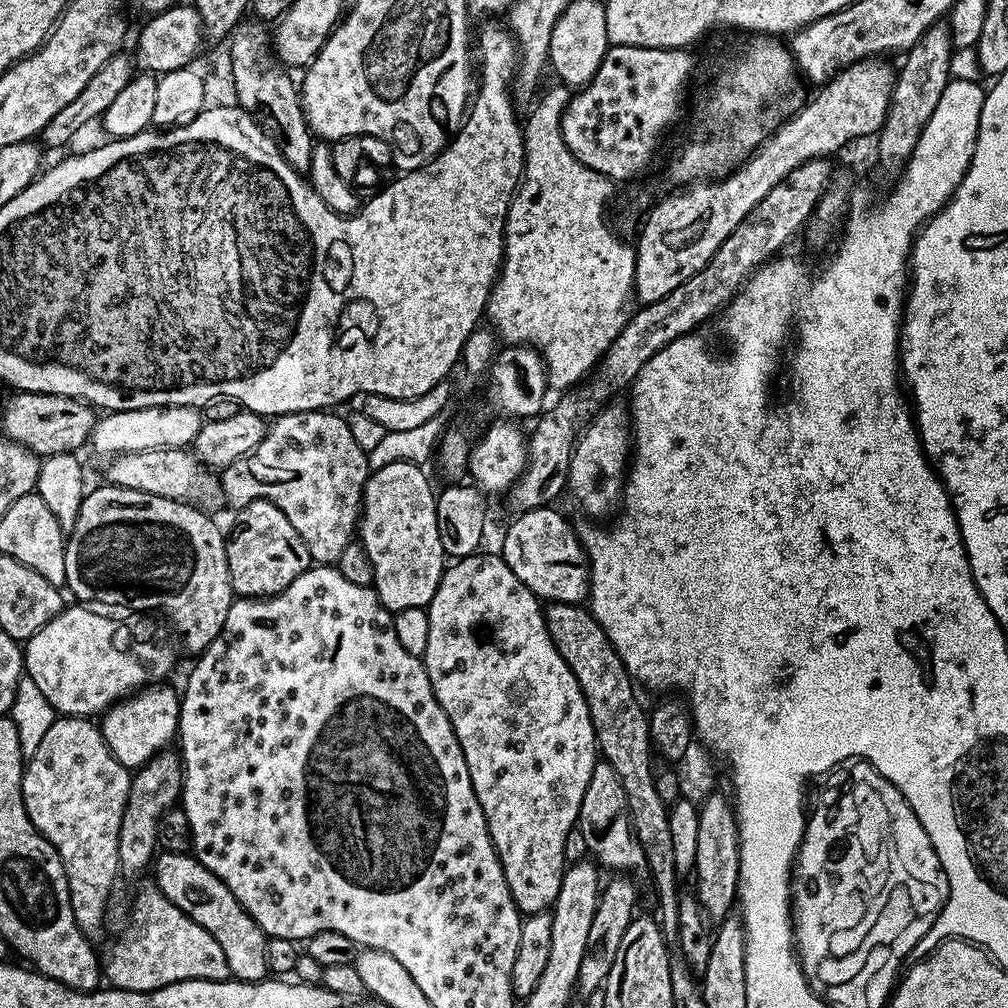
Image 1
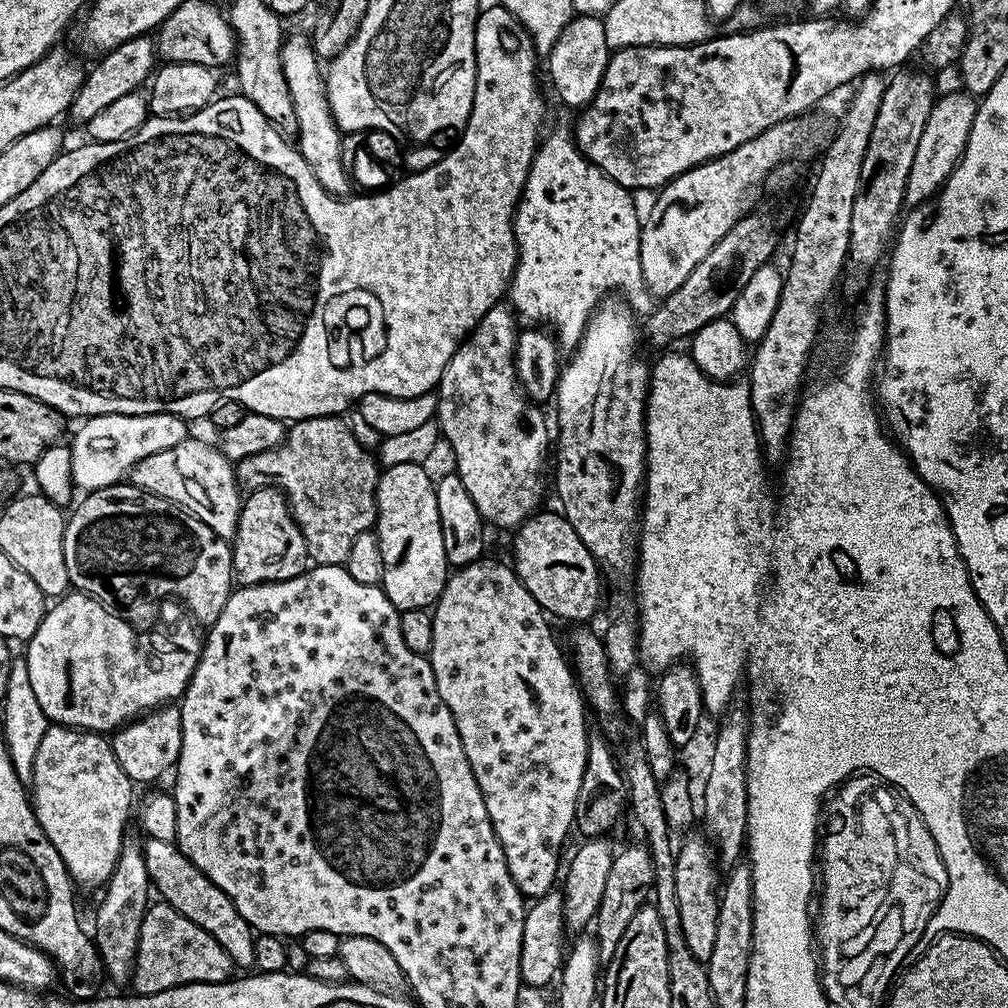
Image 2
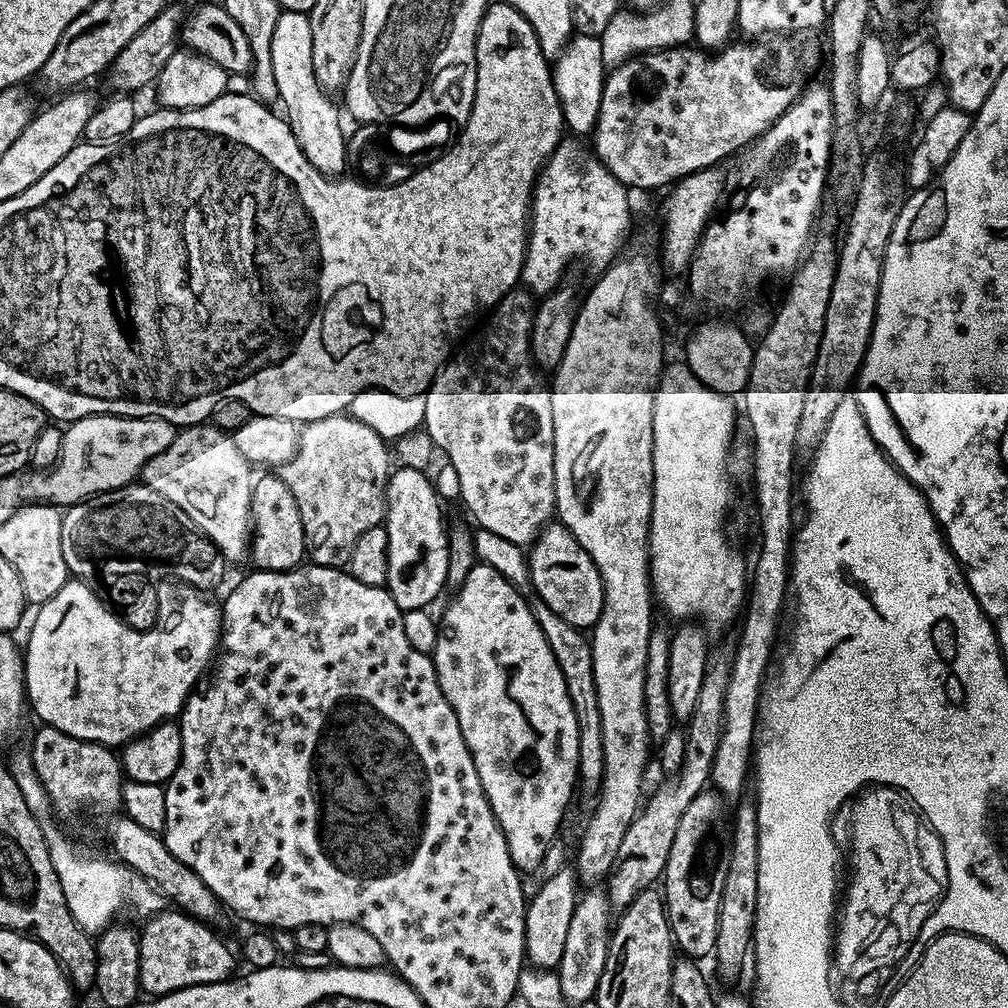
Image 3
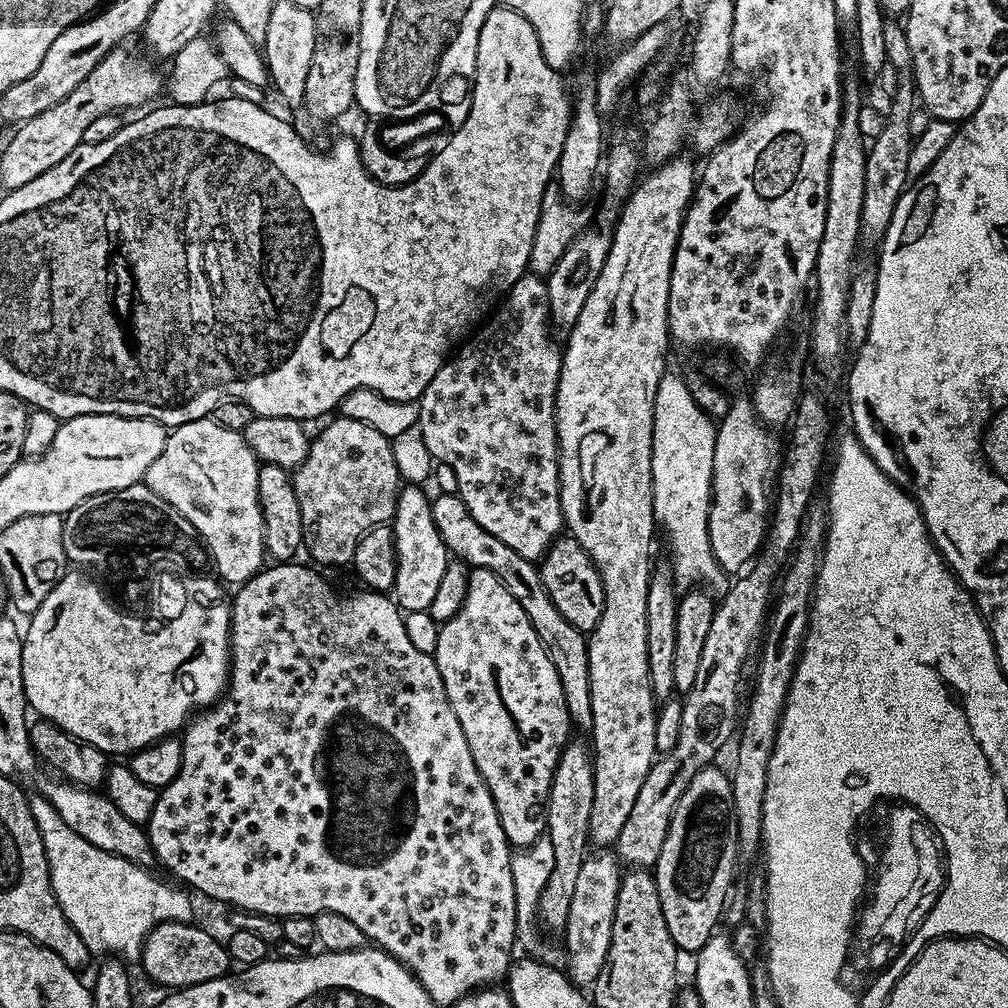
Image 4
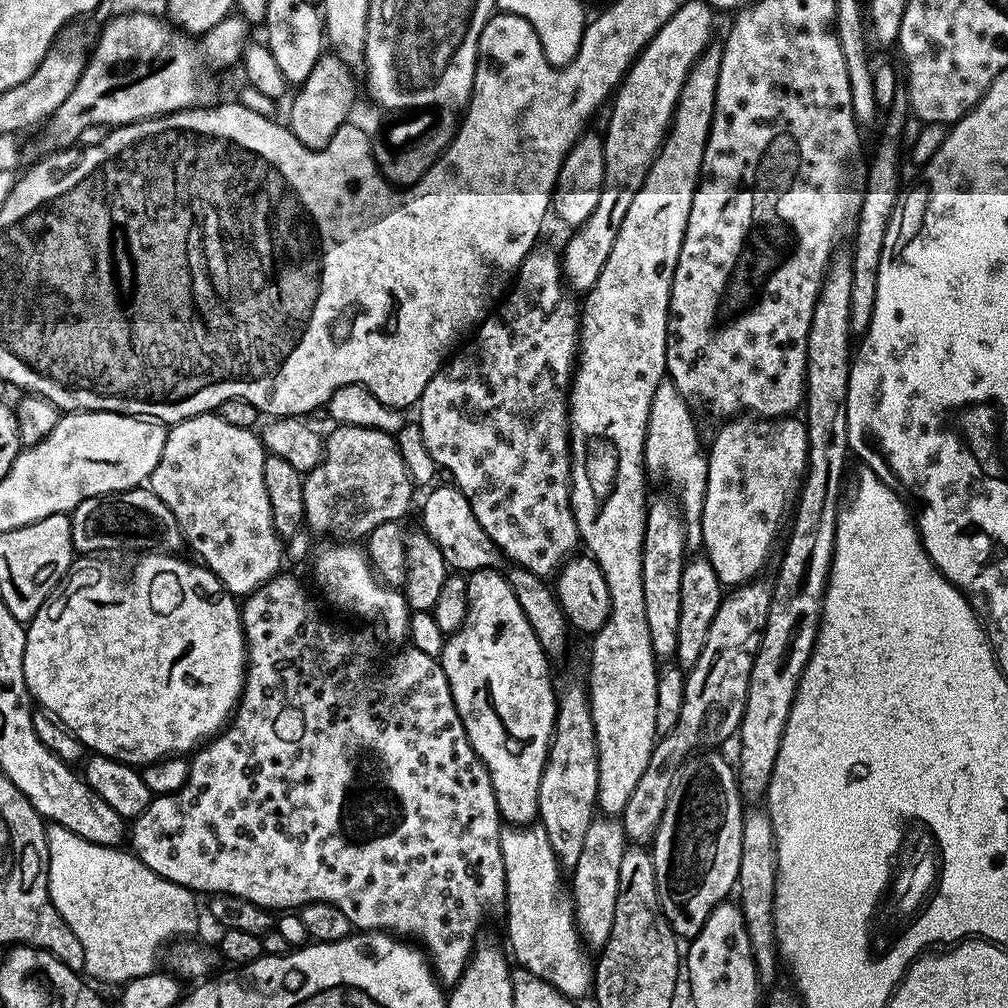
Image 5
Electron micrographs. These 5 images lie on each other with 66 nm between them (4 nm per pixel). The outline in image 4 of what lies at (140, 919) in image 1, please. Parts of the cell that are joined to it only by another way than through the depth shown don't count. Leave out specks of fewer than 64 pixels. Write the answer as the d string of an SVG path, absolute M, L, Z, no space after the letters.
M173 920L155 924L150 930L142 949L143 964L145 974L154 983L161 984L164 990L179 990L210 982L225 975L230 968L228 950L221 941L219 944L206 929L199 928L196 922Z

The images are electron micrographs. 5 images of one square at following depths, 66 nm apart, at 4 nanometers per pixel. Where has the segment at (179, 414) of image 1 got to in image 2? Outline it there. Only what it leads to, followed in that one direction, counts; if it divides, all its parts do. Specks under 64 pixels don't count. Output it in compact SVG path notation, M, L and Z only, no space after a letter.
M159 412L149 416L94 416L83 421L84 424L70 440L72 449L72 482L77 489L84 488L85 493L96 488L105 488L111 484L121 483L131 473L133 466L142 462L142 458L150 458L150 454L158 454L158 450L170 450L170 446L178 446L178 442L189 439L189 425L179 416L169 412Z

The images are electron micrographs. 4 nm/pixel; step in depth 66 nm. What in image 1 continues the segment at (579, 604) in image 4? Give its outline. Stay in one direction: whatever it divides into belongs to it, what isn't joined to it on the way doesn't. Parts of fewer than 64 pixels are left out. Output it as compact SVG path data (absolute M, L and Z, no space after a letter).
M549 506L519 513L504 532L502 555L506 566L541 601L584 604L590 596L588 553L580 543L577 529L572 529L571 522L558 509Z

